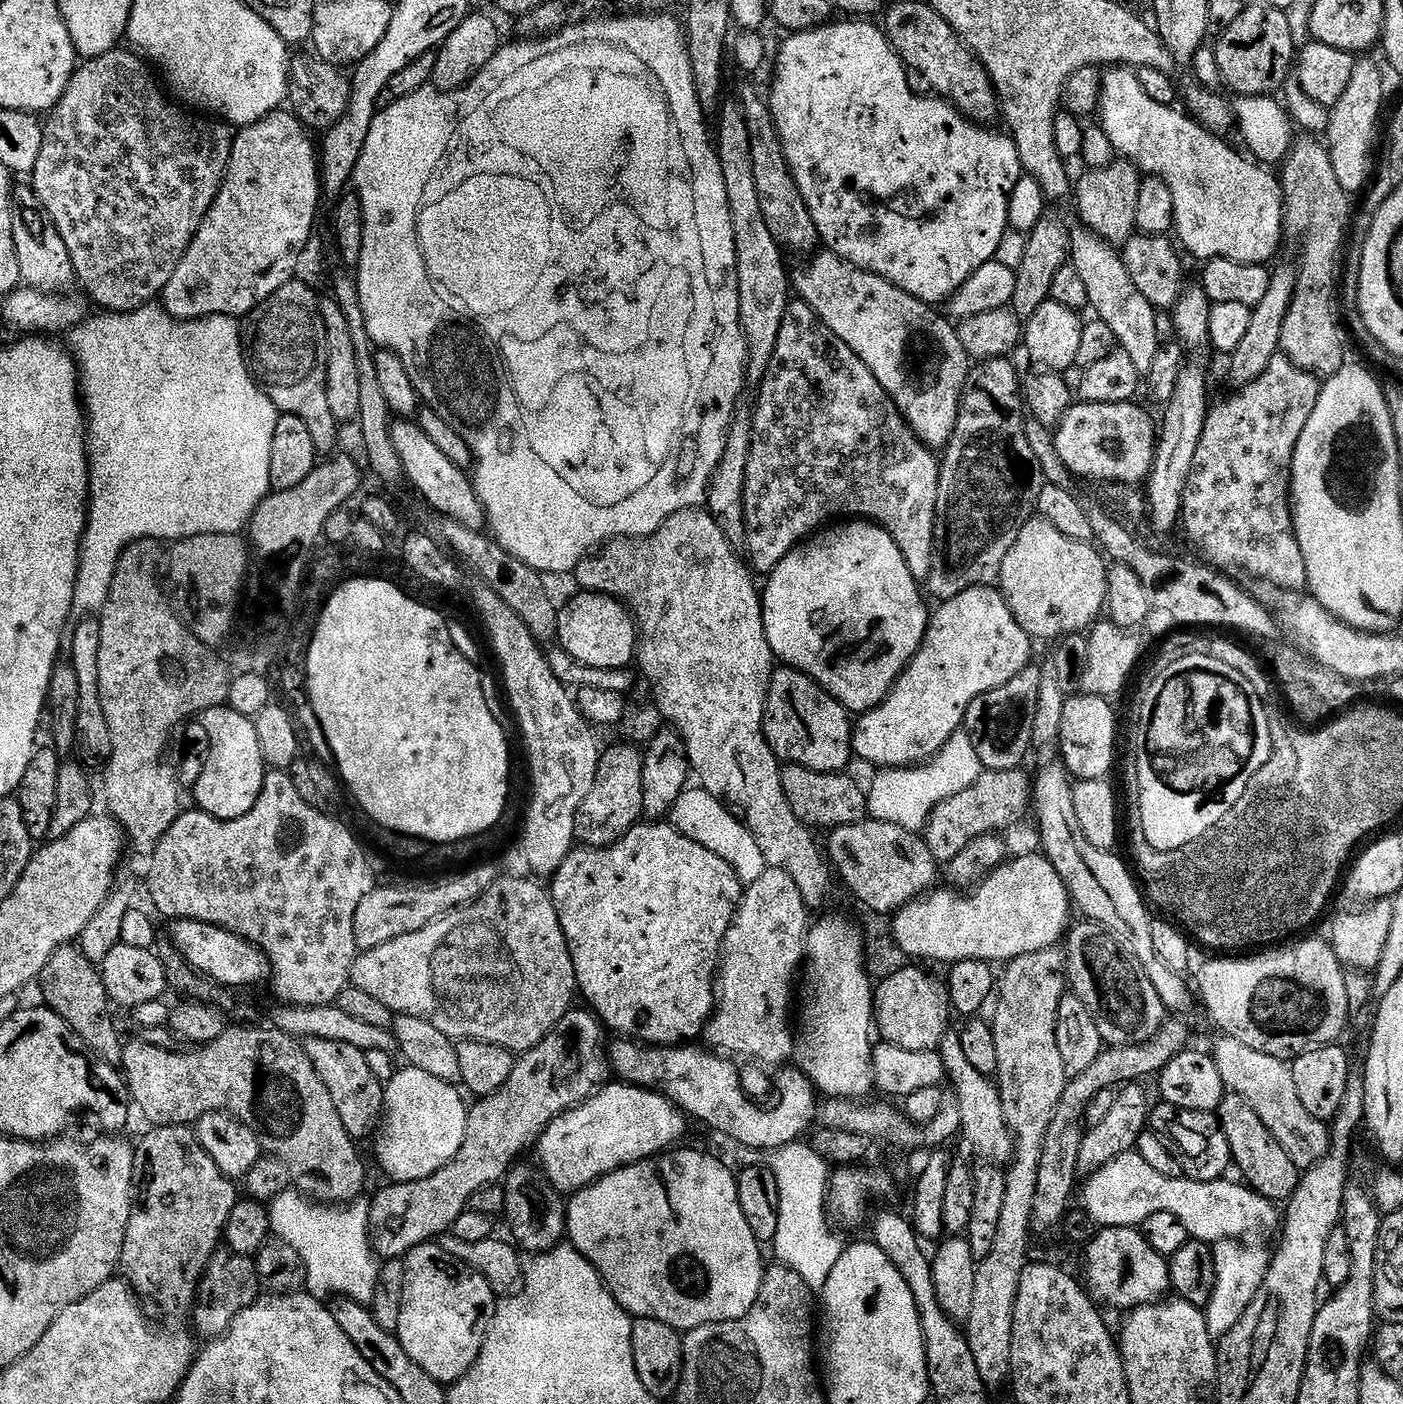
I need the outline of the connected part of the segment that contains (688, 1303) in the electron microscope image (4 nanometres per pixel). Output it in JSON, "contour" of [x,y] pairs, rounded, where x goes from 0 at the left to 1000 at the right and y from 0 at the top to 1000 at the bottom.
{"contour":[[[497,822],[495,823],[481,823],[477,826],[473,826],[472,828],[466,828],[465,829],[461,829],[457,832],[447,832],[445,835],[435,835],[434,838],[429,838],[428,840],[424,840],[420,843],[416,843],[411,846],[407,847],[404,850],[404,863],[402,865],[402,879],[401,879],[401,888],[406,892],[409,896],[412,896],[415,898],[422,906],[426,907],[429,911],[435,916],[435,919],[438,919],[438,922],[445,928],[445,931],[448,932],[448,935],[451,938],[455,939],[457,940],[463,940],[463,942],[469,942],[472,944],[479,947],[483,952],[485,953],[493,953],[495,952],[498,952],[500,950],[507,950],[509,949],[516,949],[520,946],[525,946],[529,944],[532,942],[537,939],[539,937],[540,933],[545,929],[545,925],[547,923],[547,915],[549,914],[549,908],[547,909],[547,897],[549,900],[549,895],[546,892],[545,887],[542,885],[542,883],[537,879],[537,876],[535,876],[535,870],[532,869],[532,862],[529,859],[529,853],[527,853],[527,845],[524,837],[521,838],[509,824],[505,823],[505,822]]]}

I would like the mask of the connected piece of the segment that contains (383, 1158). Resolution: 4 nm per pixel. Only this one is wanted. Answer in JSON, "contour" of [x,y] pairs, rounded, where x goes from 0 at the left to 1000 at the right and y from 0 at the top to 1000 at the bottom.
{"contour":[[[289,762],[273,773],[272,778],[270,790],[264,796],[265,823],[272,833],[285,840],[296,835],[310,836],[317,832],[326,822],[335,797],[327,777],[321,771]]]}

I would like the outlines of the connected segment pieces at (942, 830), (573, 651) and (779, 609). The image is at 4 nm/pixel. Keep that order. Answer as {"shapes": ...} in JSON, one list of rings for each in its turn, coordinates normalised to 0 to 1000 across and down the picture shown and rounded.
{"shapes":[[[[712,548],[704,549],[699,552],[698,556],[693,561],[685,563],[676,569],[671,569],[665,578],[664,578],[661,591],[659,593],[659,600],[664,605],[664,608],[670,615],[676,615],[689,603],[691,602],[694,598],[699,596],[704,591],[709,589],[722,588],[730,577],[731,568],[724,563],[724,557],[720,551],[714,551]]],[[[416,426],[411,427],[402,437],[397,438],[395,442],[395,451],[396,450],[396,461],[399,462],[406,469],[411,470],[412,474],[421,475],[424,477],[448,477],[451,475],[453,468],[455,451],[451,442],[447,436],[439,432],[435,427],[426,427]]],[[[604,373],[599,376],[593,377],[586,380],[575,390],[572,397],[564,398],[557,407],[547,412],[547,417],[544,420],[544,432],[545,449],[547,456],[552,464],[552,468],[560,474],[565,474],[569,476],[577,477],[577,479],[588,481],[592,493],[599,494],[607,504],[611,504],[614,509],[619,507],[636,494],[636,489],[643,483],[643,480],[651,472],[651,469],[656,467],[656,463],[660,460],[663,452],[663,444],[665,434],[661,433],[663,425],[660,421],[659,414],[651,406],[651,400],[649,400],[649,395],[646,389],[634,377],[627,376],[619,373]]]]}

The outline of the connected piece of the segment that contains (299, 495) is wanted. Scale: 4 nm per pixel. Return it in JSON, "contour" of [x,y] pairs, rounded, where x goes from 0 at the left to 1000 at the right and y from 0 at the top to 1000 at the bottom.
{"contour":[[[246,327],[231,330],[227,333],[223,333],[210,347],[185,355],[185,358],[182,360],[182,364],[180,365],[180,369],[177,373],[177,379],[182,382],[184,390],[193,392],[205,390],[216,390],[222,394],[231,370],[242,359],[245,359],[252,355],[251,338],[249,338],[251,331],[251,328]]]}

